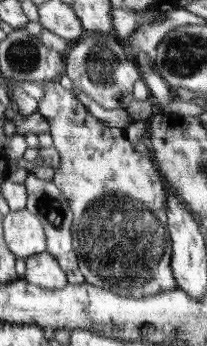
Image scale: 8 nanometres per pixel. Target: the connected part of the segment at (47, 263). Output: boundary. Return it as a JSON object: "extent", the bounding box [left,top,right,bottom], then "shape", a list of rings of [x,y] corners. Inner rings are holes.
{"extent":[24,252,67,289],"shape":[[[44,252],[25,259],[24,279],[38,287],[56,289],[67,284],[67,275],[58,260],[50,253]]]}

